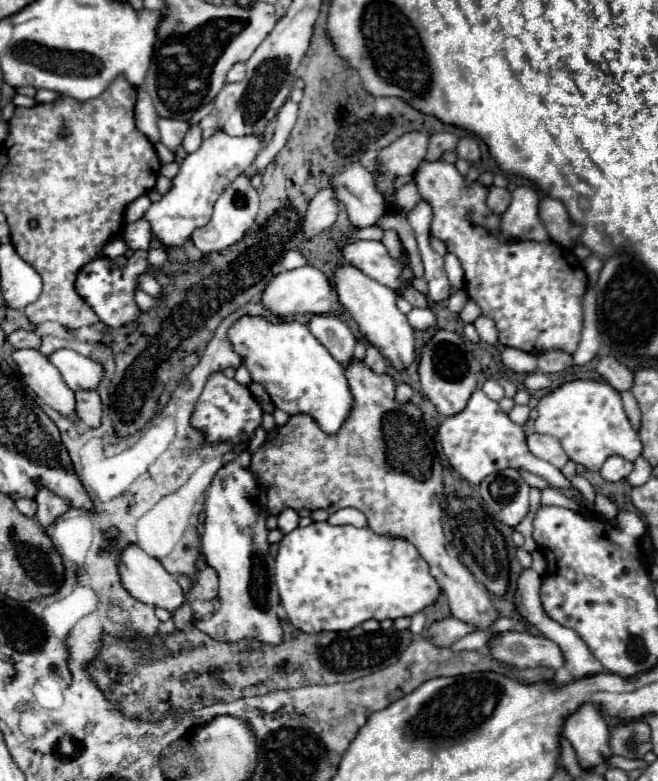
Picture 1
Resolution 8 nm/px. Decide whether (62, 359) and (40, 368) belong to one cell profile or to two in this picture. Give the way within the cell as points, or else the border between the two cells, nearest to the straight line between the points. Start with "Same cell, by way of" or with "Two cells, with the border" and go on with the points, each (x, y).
Two cells, with the border (48, 357), (48, 360), (60, 371), (60, 374), (62, 375), (64, 382), (68, 385), (68, 388), (71, 388), (73, 391), (75, 391)

